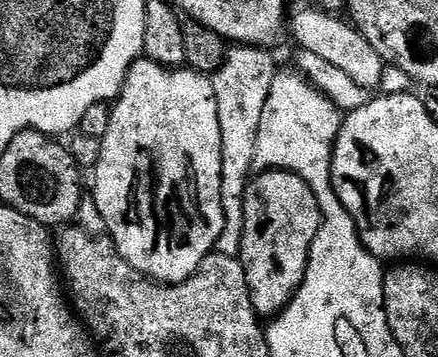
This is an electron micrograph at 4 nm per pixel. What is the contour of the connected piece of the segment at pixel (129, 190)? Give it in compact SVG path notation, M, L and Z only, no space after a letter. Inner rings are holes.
M141 57L132 63L130 71L122 85L111 109L111 123L107 134L101 138L102 151L98 154L98 167L94 170L94 206L106 225L105 233L114 243L120 256L130 267L145 274L147 278L163 284L183 282L202 269L209 254L215 253L220 232L224 232L224 208L222 207L222 136L220 134L220 116L216 108L214 83L207 75L189 68L171 68L161 66L148 57Z

